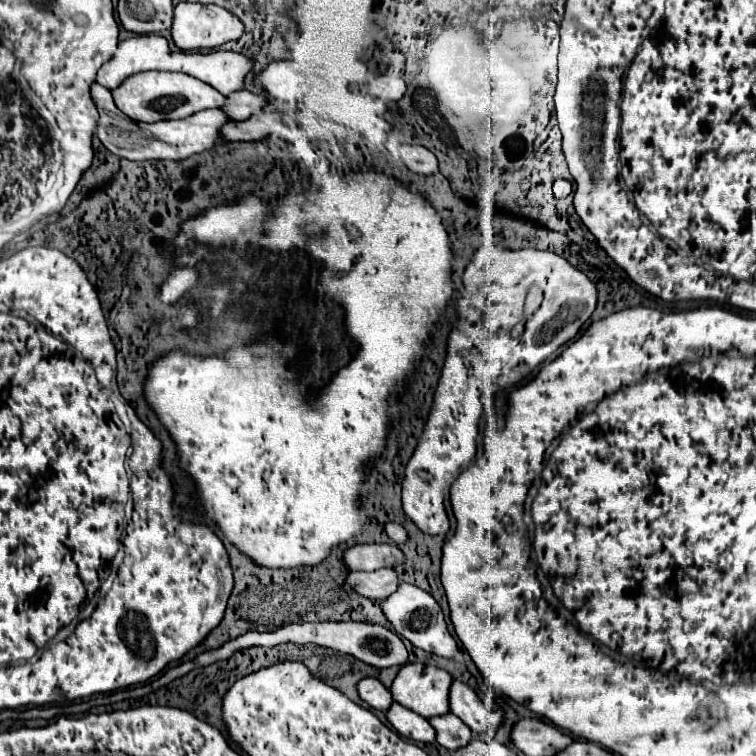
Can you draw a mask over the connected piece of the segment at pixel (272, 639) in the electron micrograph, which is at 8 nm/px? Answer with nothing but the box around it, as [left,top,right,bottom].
[146,622,408,690]

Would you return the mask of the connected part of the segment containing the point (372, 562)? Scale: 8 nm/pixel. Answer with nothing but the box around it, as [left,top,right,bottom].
[344,544,404,570]

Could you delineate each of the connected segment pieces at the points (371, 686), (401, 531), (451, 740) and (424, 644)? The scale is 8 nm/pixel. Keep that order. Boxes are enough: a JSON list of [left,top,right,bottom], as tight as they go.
[[358,678,394,712],[386,524,408,544],[430,714,472,750],[382,582,458,658]]

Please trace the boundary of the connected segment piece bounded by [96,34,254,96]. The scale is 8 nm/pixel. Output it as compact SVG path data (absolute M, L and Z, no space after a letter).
M148 34L148 36L134 36L130 40L122 40L118 44L118 52L114 54L112 60L108 60L96 76L96 82L106 86L108 90L118 88L126 78L138 72L146 70L166 70L166 72L184 72L188 76L194 76L212 88L216 88L220 94L228 96L232 92L238 92L244 88L246 74L252 72L254 68L254 58L248 58L240 52L210 52L210 54L200 54L200 52L178 52L170 48L170 42L164 36L158 34Z

